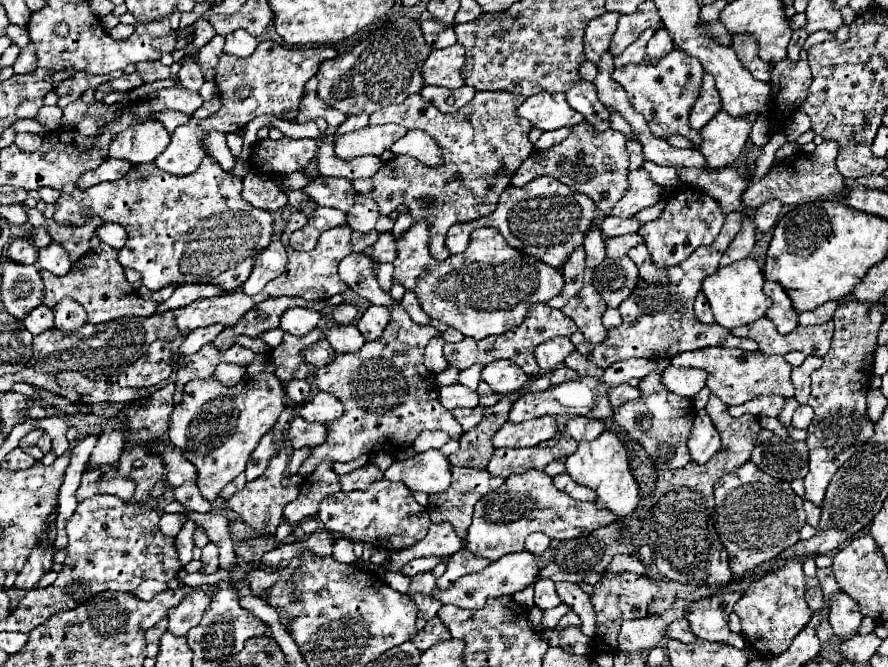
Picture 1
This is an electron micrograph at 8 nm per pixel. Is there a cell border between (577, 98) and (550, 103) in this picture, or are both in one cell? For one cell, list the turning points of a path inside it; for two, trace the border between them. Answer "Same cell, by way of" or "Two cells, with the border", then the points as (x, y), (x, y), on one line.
Two cells, with the border (565, 93), (565, 97), (568, 101), (568, 104), (574, 110), (576, 110), (576, 112), (580, 112), (580, 114), (584, 116), (585, 121)

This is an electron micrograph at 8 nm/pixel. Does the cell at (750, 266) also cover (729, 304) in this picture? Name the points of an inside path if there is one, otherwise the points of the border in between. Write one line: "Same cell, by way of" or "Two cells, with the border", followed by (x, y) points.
Same cell, by way of (735, 285)

